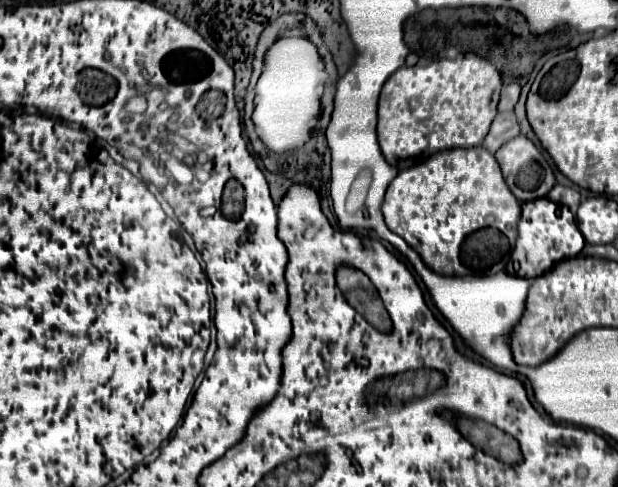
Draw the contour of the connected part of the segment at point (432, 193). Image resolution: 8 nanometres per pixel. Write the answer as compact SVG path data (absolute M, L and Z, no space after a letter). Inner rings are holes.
M497 113L483 147L441 151L427 163L403 171L389 185L383 201L387 227L403 237L433 271L459 277L477 275L477 267L473 267L477 263L477 247L469 247L469 235L477 235L477 231L501 231L505 235L505 251L513 249L509 243L515 243L517 237L521 203L509 191L491 153L517 135L515 113Z

